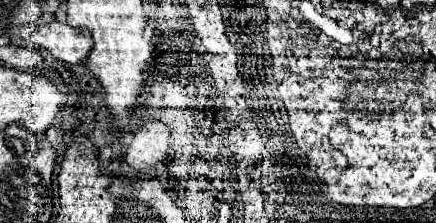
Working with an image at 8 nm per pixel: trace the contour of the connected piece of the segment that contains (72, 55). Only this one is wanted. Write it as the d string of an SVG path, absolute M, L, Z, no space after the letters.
M61 22L33 28L29 40L35 42L35 46L39 48L49 50L57 60L69 64L85 62L93 48L93 38L87 28L73 28Z

